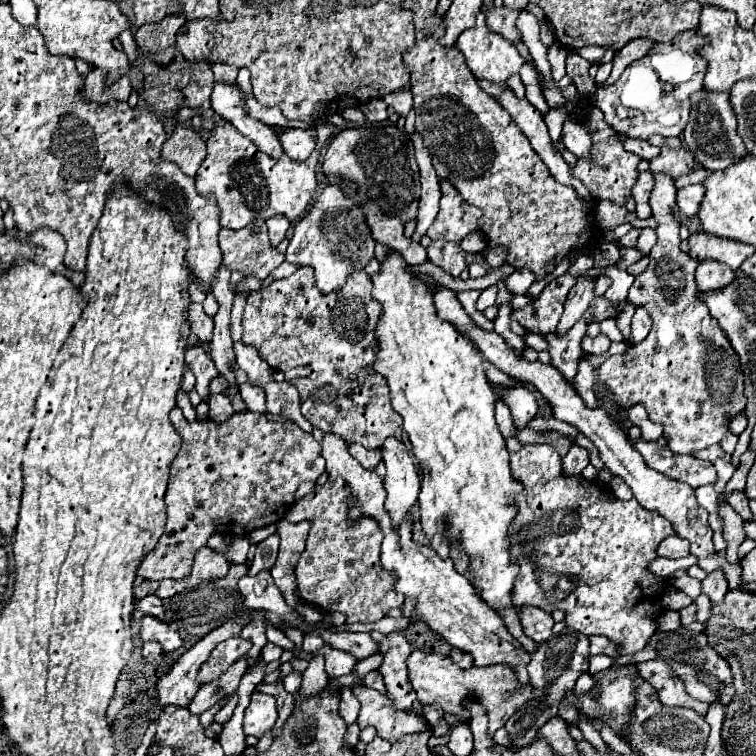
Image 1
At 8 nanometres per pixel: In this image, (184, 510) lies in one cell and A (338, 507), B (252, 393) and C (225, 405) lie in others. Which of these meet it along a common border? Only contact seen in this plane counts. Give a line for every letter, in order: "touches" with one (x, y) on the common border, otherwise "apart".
A: touches (287, 510)
B: touches (254, 410)
C: touches (221, 420)

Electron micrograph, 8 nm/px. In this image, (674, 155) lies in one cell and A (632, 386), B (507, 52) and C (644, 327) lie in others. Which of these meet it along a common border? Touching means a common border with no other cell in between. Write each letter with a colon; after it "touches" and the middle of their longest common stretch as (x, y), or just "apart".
A: touches (665, 172)
B: apart
C: apart

